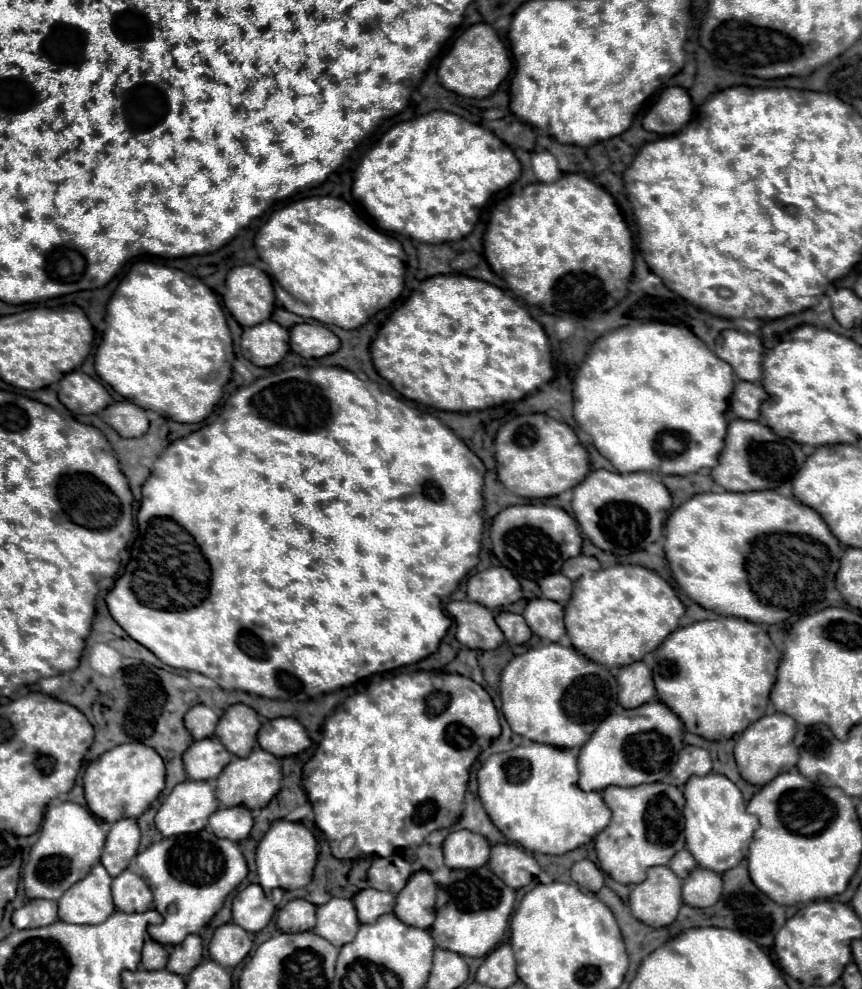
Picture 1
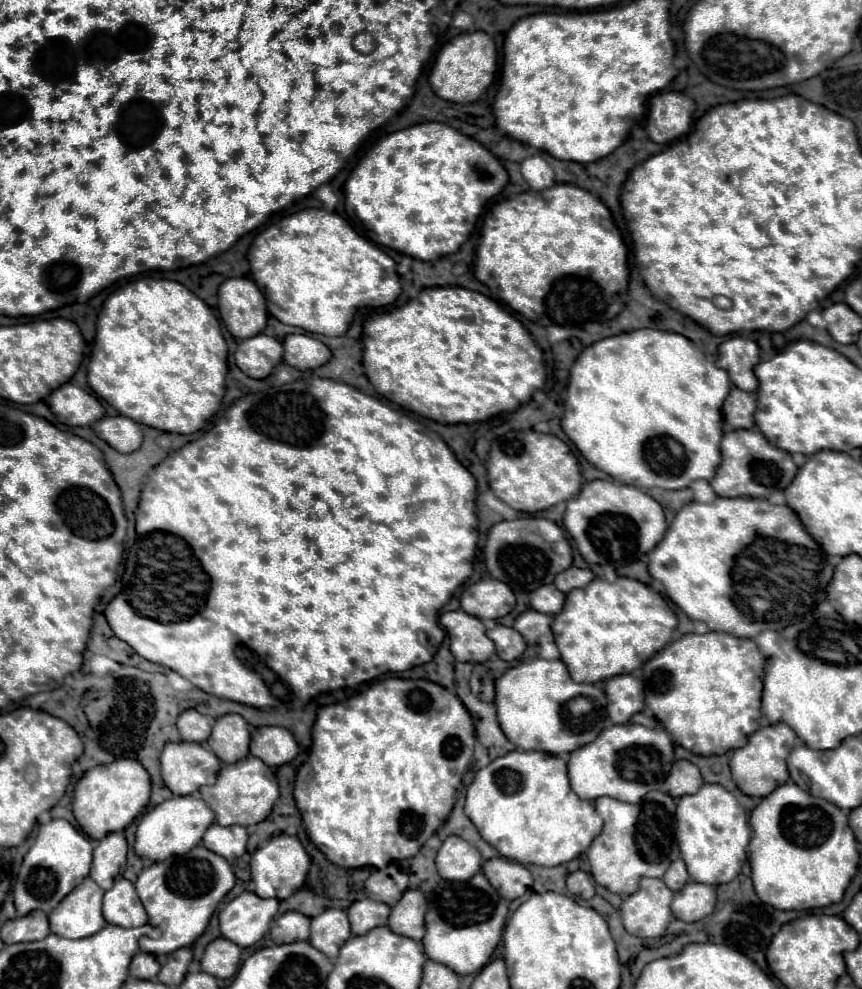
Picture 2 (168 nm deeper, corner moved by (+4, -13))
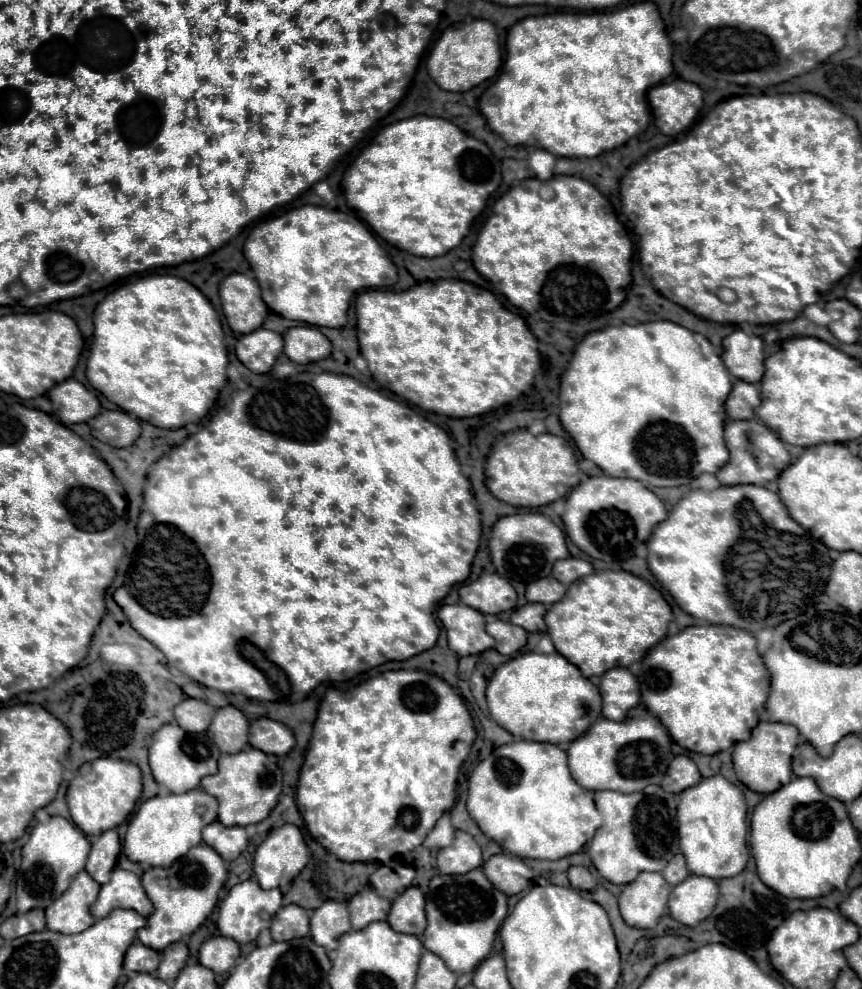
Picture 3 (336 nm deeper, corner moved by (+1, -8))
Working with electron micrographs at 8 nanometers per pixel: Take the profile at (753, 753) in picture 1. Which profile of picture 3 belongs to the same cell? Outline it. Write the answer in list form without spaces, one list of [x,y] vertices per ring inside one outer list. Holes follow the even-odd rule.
[[[759,722],[753,730],[751,740],[737,742],[733,748],[733,766],[737,778],[751,788],[753,792],[771,794],[783,784],[791,780],[791,756],[799,742],[799,732],[791,724],[773,724],[773,722]]]

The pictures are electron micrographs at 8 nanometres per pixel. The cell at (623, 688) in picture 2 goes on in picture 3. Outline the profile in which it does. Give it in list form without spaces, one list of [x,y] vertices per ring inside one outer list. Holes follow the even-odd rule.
[[[613,668],[605,672],[599,684],[603,696],[603,716],[609,720],[625,720],[627,712],[641,700],[637,678],[627,668]]]

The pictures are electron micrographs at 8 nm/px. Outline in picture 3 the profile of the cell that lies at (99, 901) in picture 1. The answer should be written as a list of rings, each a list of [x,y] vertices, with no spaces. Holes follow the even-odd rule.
[[[85,870],[79,872],[79,876],[71,882],[71,888],[47,906],[47,928],[61,934],[75,934],[95,924],[89,908],[97,900],[99,888],[101,886]]]

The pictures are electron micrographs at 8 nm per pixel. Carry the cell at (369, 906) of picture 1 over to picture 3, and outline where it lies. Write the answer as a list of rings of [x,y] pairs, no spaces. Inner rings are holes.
[[[373,890],[355,894],[349,900],[349,914],[351,914],[353,930],[365,928],[367,924],[371,924],[375,920],[385,920],[389,908],[391,908],[391,900],[375,894]]]

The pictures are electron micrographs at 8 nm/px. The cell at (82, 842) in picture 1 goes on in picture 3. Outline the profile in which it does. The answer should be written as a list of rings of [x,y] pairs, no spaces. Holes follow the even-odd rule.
[[[53,816],[47,824],[37,824],[31,830],[29,842],[23,846],[23,864],[17,874],[17,910],[29,912],[33,908],[47,908],[57,900],[73,882],[73,878],[85,870],[91,844],[87,836],[67,818]]]

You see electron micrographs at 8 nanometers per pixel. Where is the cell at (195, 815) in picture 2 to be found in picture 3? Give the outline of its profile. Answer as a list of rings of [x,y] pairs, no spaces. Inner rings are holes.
[[[189,790],[185,794],[153,796],[145,800],[125,834],[123,850],[133,862],[147,862],[151,866],[163,866],[175,862],[179,856],[185,856],[193,846],[201,842],[201,830],[217,818],[217,800],[203,790]]]

